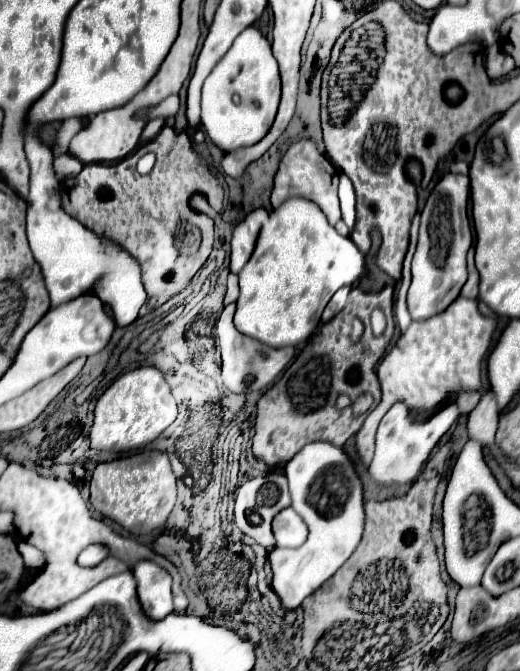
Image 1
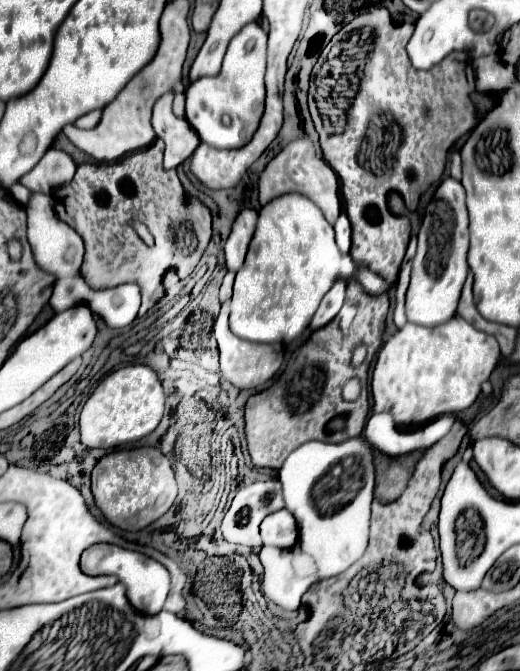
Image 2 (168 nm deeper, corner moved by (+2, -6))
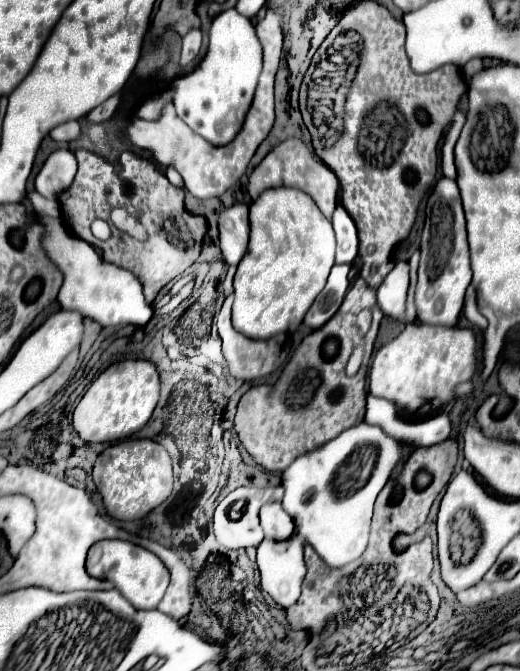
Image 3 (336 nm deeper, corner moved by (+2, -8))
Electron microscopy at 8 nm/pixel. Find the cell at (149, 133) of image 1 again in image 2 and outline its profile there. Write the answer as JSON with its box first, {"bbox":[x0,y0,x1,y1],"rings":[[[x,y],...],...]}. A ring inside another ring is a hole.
{"bbox":[152,90,200,170],"rings":[[[170,90],[156,100],[152,114],[154,132],[166,144],[166,170],[176,168],[186,158],[190,158],[190,154],[200,142],[194,128],[186,120],[180,120],[172,114],[172,100],[174,92]]]}

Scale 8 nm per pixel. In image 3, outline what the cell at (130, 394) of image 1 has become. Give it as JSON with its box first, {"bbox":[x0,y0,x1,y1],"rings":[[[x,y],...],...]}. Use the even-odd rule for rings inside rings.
{"bbox":[72,360,160,442],"rings":[[[124,360],[106,368],[78,402],[72,424],[84,442],[120,442],[136,434],[150,420],[160,398],[156,366],[146,360]]]}

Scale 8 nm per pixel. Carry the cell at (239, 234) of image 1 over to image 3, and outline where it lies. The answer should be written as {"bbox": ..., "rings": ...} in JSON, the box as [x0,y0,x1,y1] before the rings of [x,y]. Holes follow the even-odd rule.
{"bbox":[218,204,250,266],"rings":[[[234,204],[222,210],[218,228],[220,228],[220,248],[222,248],[222,256],[226,264],[238,266],[238,262],[242,260],[248,248],[248,236],[250,236],[248,206]]]}

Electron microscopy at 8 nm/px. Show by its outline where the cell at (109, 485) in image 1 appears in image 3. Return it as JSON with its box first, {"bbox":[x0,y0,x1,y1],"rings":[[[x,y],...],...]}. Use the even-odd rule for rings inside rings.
{"bbox":[92,440,172,520],"rings":[[[126,440],[108,446],[92,470],[94,484],[102,494],[106,512],[116,520],[140,520],[172,494],[172,460],[162,444],[154,440]]]}

